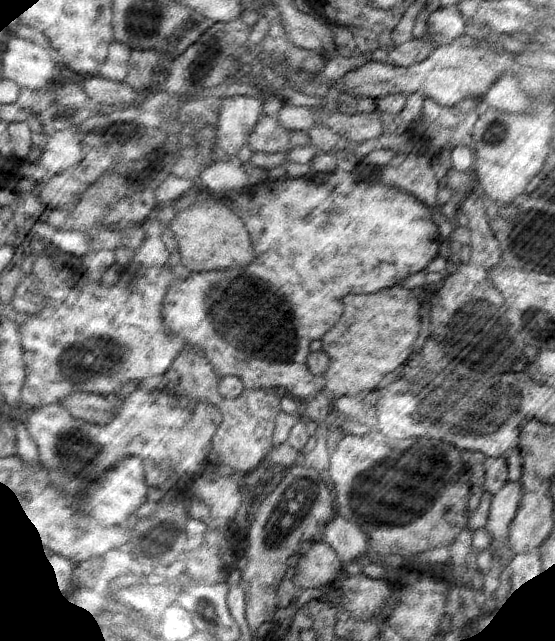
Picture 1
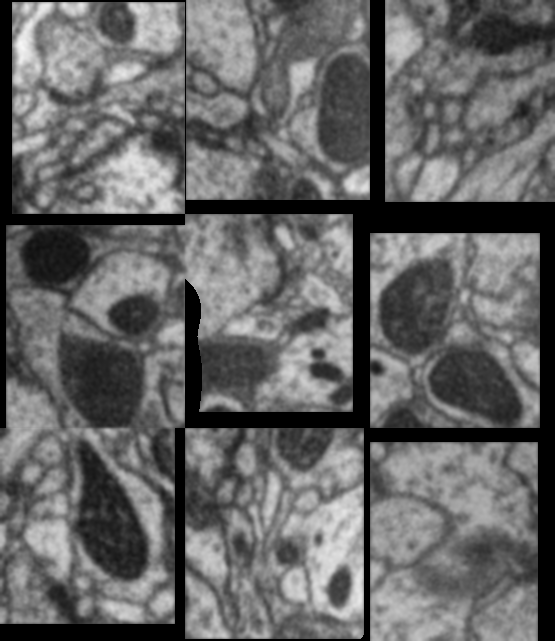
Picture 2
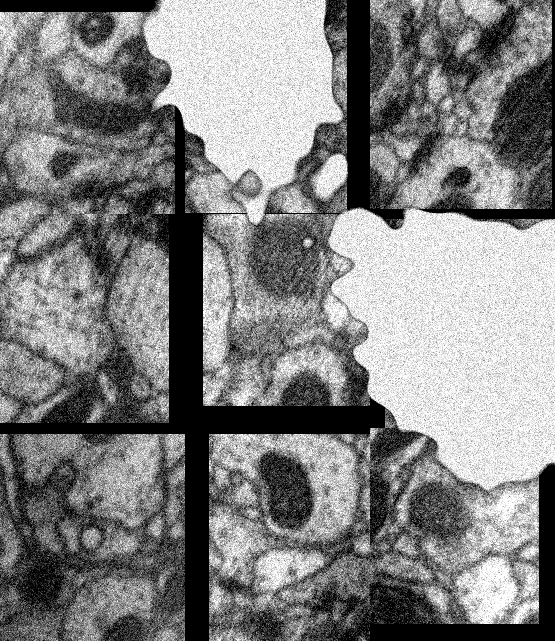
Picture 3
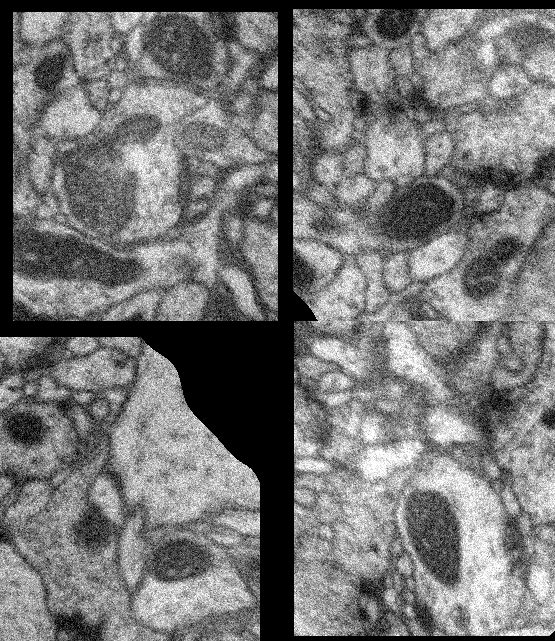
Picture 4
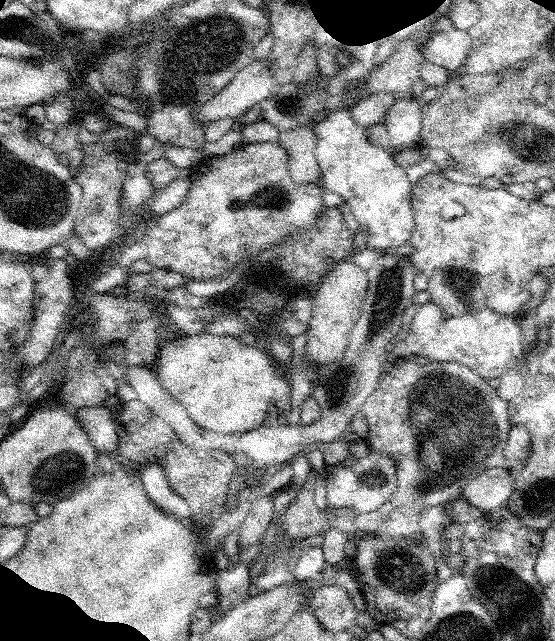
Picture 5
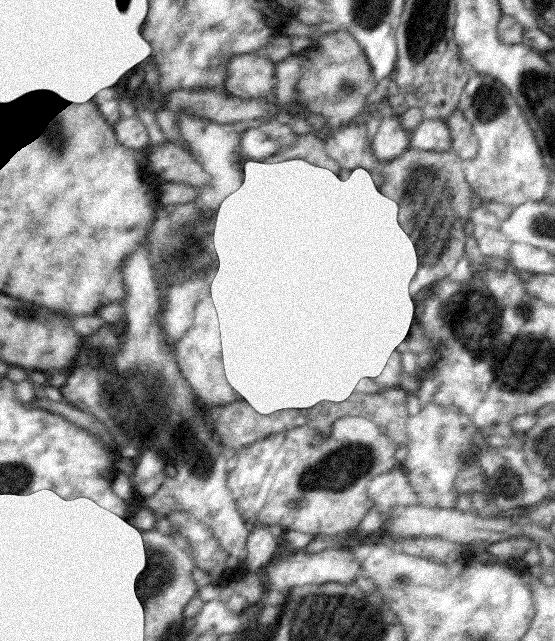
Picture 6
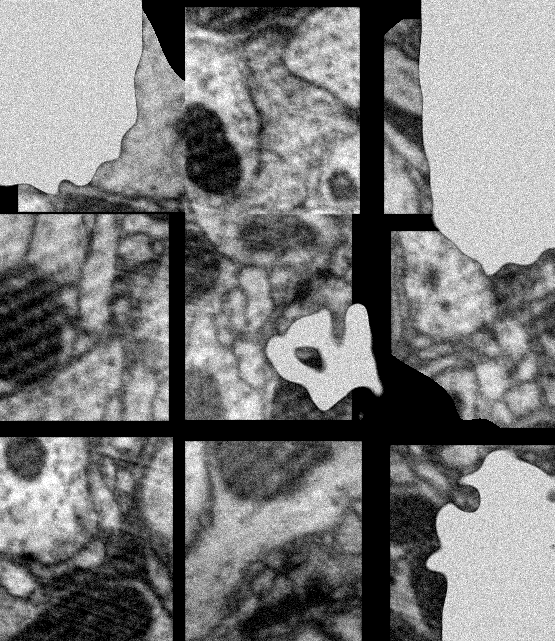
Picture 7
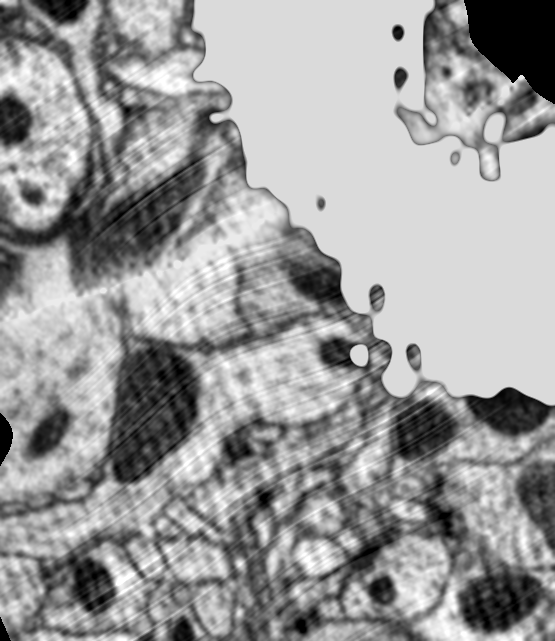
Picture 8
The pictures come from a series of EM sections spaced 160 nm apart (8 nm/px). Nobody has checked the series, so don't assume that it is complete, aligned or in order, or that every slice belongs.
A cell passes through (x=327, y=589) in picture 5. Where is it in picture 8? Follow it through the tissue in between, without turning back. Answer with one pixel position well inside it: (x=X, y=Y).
(x=144, y=555)

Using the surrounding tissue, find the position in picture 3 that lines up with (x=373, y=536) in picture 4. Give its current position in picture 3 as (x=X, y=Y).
(x=232, y=527)

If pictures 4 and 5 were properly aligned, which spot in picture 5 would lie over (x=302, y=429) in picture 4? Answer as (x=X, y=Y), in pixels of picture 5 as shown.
(x=184, y=232)

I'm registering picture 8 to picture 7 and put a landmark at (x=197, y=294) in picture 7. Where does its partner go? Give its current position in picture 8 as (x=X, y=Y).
(x=448, y=446)

